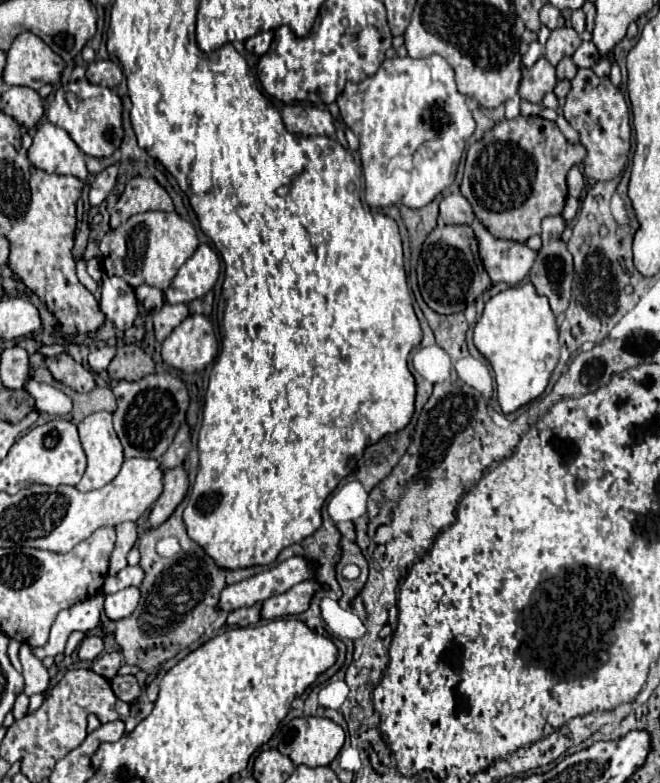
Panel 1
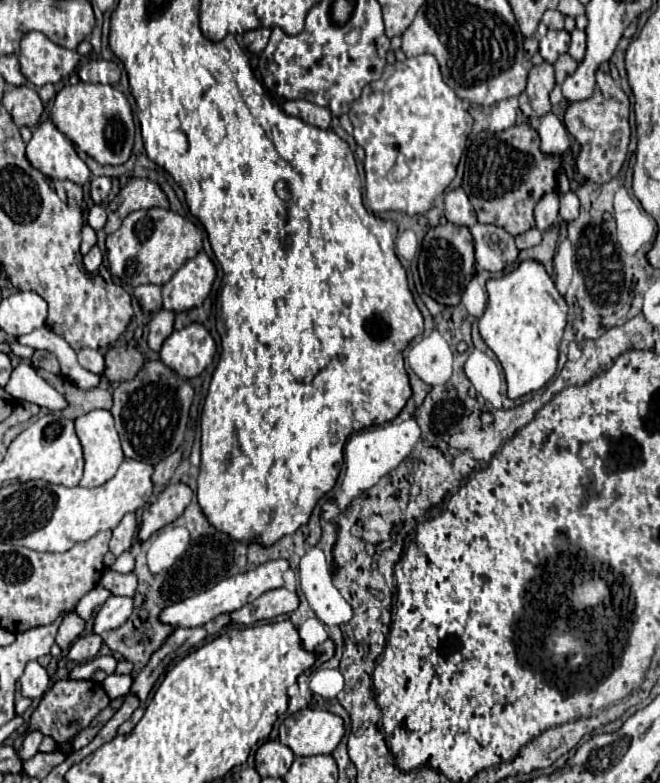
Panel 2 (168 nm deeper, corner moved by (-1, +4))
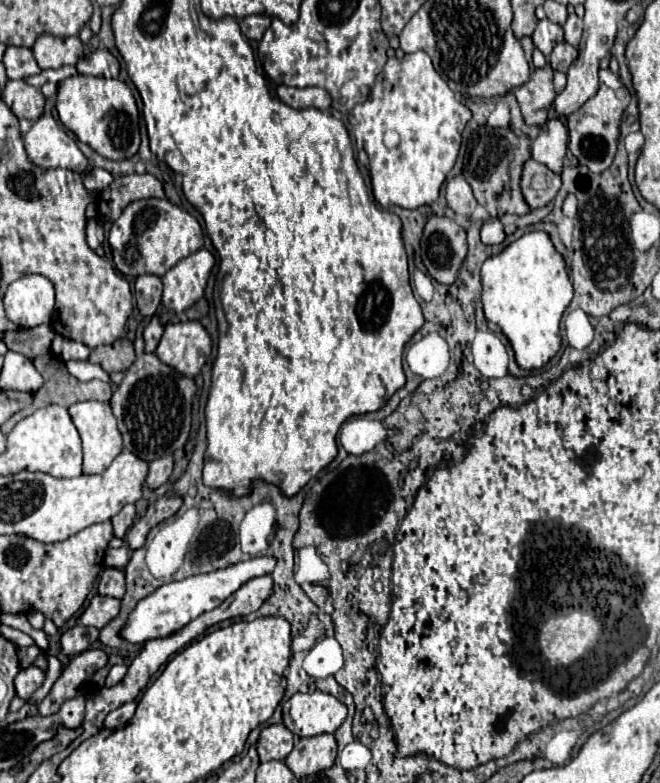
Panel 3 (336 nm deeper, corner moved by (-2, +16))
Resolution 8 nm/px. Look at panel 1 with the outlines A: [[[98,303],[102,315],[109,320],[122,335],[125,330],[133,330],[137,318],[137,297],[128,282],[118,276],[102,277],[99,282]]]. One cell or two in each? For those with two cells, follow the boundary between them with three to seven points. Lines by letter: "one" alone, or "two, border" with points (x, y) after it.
A: one

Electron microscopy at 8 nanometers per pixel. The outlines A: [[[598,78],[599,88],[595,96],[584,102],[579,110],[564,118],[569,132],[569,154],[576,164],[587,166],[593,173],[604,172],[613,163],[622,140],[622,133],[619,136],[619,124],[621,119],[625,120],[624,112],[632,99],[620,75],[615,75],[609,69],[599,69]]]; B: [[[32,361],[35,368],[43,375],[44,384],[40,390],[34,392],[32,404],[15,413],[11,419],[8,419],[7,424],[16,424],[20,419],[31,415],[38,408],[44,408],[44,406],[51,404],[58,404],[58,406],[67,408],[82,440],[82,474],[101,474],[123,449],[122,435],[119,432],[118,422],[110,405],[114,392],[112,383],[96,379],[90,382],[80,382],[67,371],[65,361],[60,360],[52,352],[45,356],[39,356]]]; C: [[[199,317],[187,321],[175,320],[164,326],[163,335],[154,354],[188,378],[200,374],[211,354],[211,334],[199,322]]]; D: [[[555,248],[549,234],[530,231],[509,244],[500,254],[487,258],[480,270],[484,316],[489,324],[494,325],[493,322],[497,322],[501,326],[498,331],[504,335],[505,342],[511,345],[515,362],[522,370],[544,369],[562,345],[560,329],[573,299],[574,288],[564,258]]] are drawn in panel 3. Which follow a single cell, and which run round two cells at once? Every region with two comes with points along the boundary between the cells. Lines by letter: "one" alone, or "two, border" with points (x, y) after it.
A: one
B: two, border (109, 403), (88, 399), (72, 403), (67, 408)
C: one
D: one

